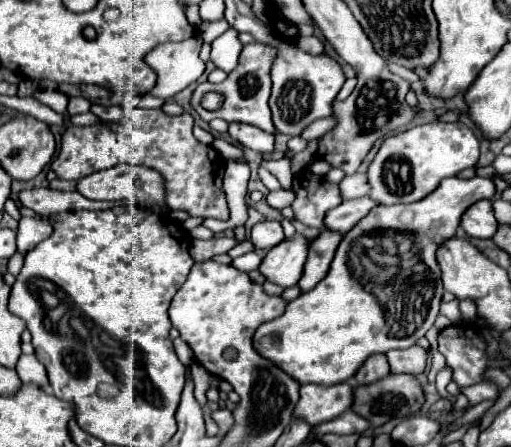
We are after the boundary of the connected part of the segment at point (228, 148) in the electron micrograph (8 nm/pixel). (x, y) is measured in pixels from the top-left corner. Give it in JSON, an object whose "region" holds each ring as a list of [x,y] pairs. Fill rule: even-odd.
{"region":[[[216,138],[216,140],[212,142],[212,146],[214,146],[224,158],[240,158],[240,154],[242,154],[242,148],[240,148],[240,146],[236,146],[236,144],[232,144],[232,142],[224,140],[224,138]]]}

